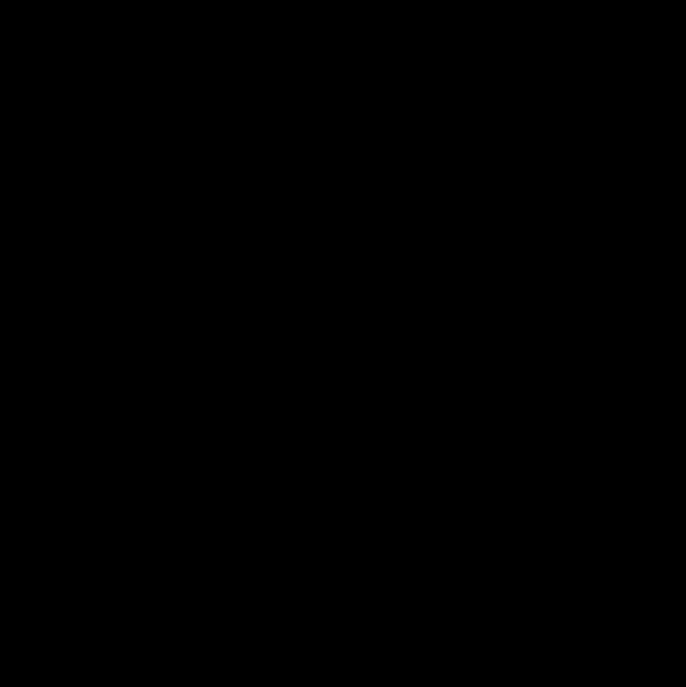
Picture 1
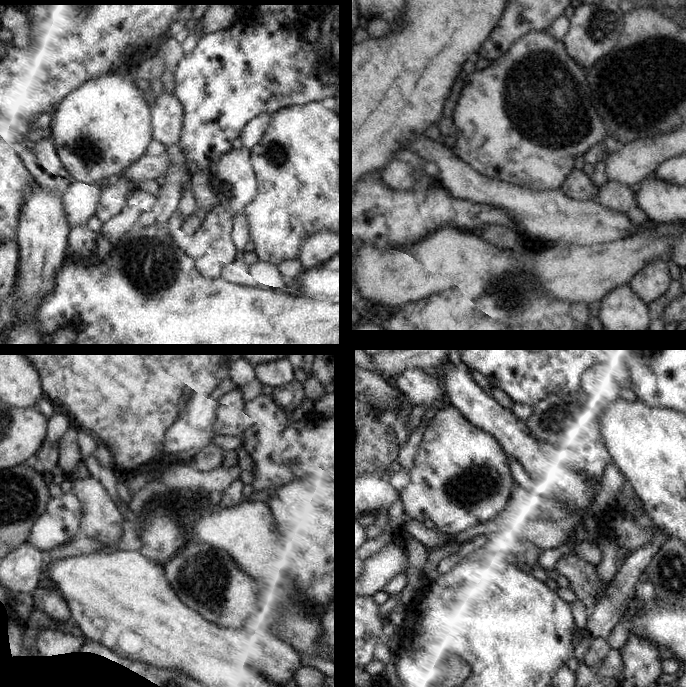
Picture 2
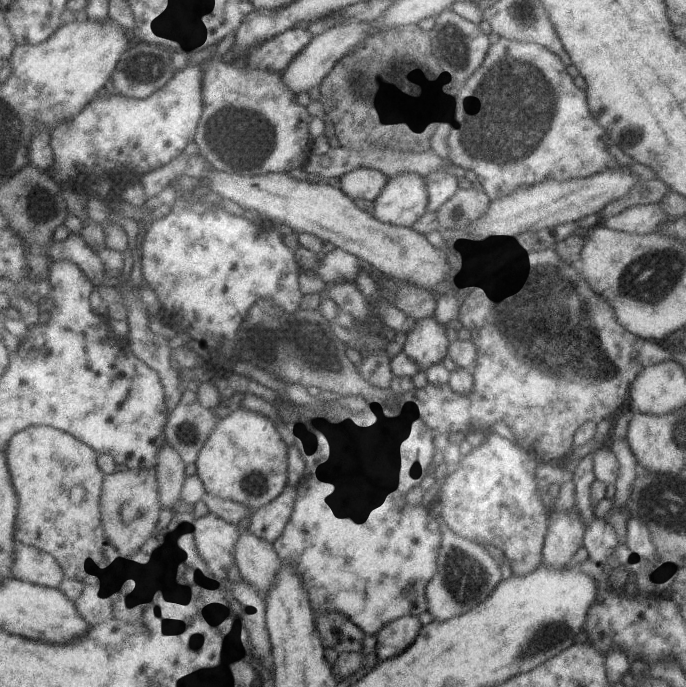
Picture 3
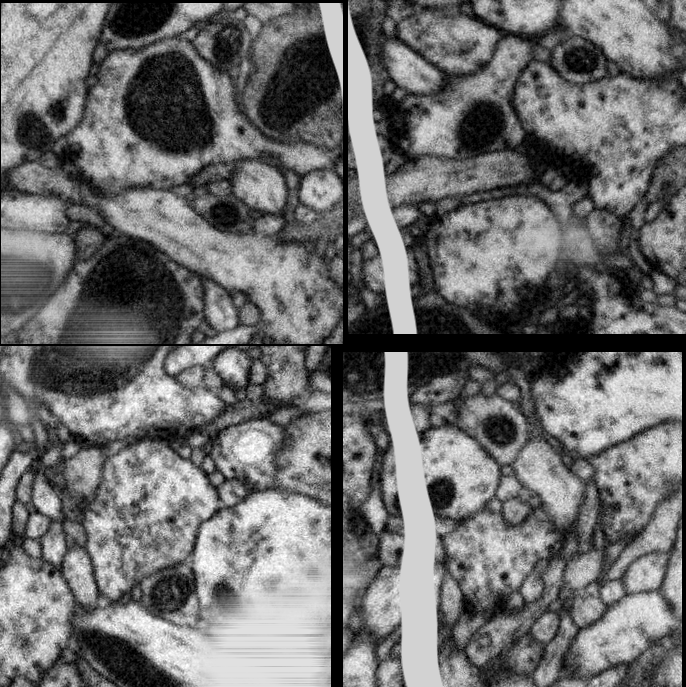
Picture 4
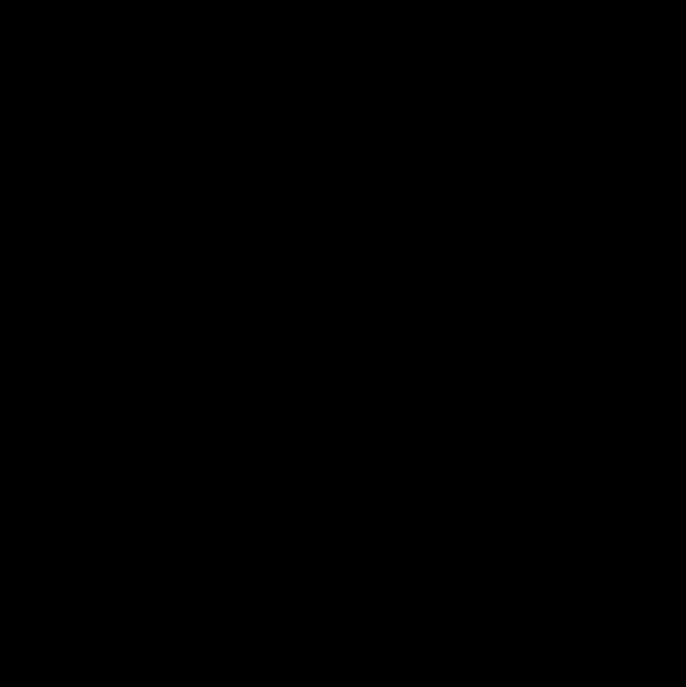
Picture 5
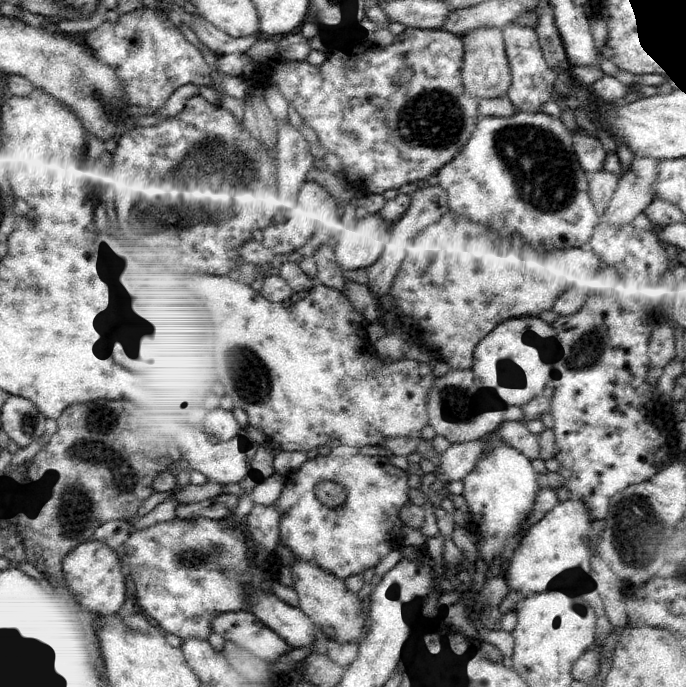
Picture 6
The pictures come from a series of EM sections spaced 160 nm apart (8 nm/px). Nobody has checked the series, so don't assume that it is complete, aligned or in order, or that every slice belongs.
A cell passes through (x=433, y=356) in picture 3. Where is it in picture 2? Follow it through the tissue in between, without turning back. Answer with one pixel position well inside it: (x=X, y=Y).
(x=620, y=314)

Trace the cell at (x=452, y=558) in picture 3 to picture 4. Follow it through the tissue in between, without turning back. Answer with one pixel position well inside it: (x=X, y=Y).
(x=168, y=593)

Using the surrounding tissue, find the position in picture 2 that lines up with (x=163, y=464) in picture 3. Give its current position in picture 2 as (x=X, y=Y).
(x=182, y=137)

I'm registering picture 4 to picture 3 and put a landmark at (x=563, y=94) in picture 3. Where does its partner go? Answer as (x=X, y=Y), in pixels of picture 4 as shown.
(x=113, y=97)

